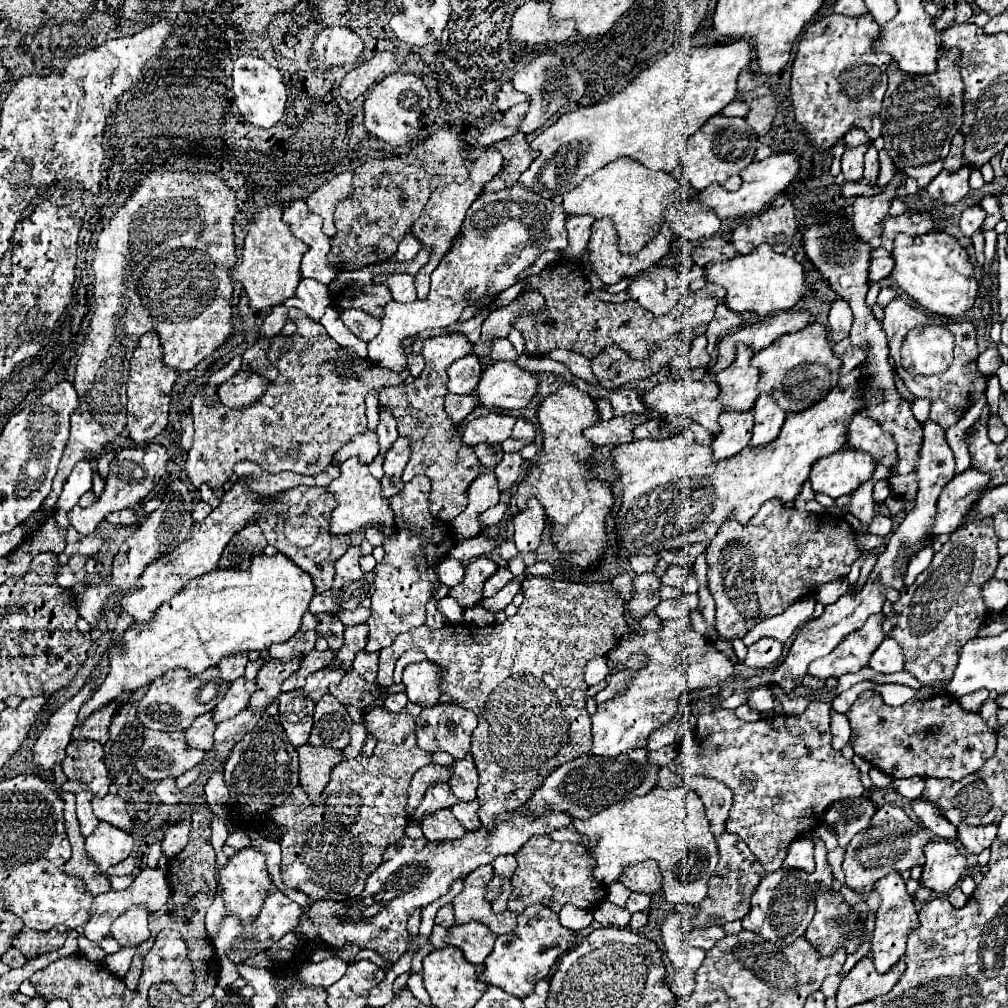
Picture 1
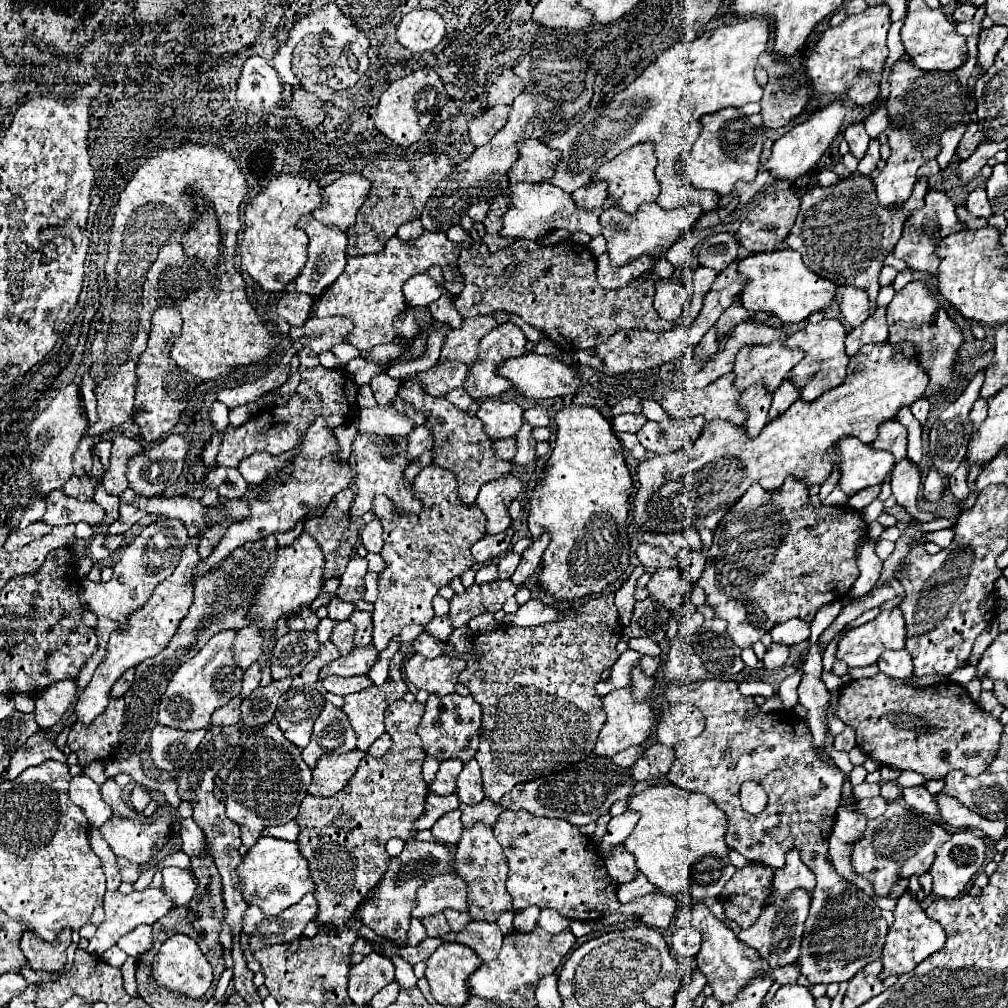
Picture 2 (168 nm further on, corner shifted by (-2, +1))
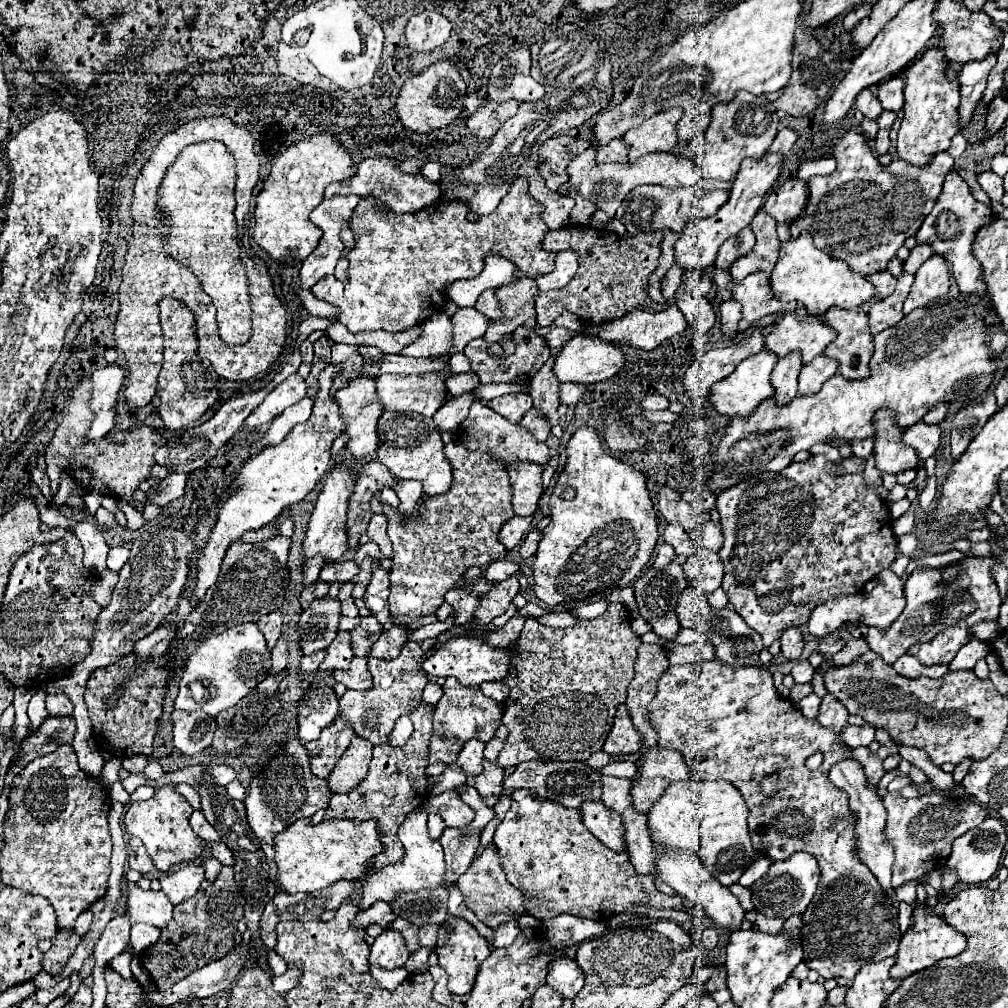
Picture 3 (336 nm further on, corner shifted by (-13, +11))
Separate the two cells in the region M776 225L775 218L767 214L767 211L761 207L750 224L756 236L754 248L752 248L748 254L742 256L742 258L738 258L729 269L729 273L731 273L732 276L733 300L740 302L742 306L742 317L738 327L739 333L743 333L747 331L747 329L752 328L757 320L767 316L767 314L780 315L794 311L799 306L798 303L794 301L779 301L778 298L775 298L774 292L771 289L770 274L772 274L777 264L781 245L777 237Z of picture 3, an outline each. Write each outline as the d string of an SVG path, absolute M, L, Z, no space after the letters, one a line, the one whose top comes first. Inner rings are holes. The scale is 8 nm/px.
M762 207L750 227L756 236L754 248L731 265L732 283L739 282L754 272L772 274L779 257L781 242L777 237L776 221Z
M754 272L743 280L732 283L733 300L741 303L742 317L738 332L743 333L767 314L782 314L796 310L799 306L794 301L782 302L775 298L771 289L770 275Z

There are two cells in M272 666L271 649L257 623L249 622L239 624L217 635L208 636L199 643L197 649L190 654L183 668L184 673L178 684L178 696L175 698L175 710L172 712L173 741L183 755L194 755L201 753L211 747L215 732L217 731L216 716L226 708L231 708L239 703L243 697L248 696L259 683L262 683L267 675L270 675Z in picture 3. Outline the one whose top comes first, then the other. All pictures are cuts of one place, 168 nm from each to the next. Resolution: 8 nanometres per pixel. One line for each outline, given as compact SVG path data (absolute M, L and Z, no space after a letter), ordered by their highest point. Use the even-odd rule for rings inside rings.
M257 623L239 624L220 634L208 636L187 659L178 684L179 694L174 701L175 709L199 710L216 717L254 691L270 675L271 666L271 649Z
M175 709L172 712L172 722L174 748L183 755L191 756L211 747L217 731L216 717L199 710Z

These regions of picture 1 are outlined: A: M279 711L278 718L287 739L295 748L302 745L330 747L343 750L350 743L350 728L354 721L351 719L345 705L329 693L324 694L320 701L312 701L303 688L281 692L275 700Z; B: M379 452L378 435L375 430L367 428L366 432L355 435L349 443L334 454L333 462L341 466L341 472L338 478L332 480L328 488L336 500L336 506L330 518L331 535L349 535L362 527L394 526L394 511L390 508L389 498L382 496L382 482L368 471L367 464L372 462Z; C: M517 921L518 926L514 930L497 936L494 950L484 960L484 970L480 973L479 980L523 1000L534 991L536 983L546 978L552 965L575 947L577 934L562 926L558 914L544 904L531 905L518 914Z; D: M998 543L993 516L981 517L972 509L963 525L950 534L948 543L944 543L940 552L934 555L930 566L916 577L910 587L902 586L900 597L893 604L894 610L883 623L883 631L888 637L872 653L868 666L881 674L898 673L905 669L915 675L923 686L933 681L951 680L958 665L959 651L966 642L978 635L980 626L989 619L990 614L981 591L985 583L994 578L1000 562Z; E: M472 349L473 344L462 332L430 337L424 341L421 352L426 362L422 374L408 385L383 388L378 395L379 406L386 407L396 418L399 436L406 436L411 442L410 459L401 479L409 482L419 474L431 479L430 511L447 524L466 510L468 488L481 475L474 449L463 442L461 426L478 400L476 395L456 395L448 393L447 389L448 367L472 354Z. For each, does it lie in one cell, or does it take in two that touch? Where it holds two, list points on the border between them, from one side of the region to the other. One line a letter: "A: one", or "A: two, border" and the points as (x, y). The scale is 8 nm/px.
A: two, border (315, 702), (312, 723), (308, 743)
B: two, border (366, 464), (358, 457), (350, 457), (341, 466)
C: one
D: two, border (888, 637), (893, 638), (901, 648), (904, 655), (904, 668)
E: two, border (448, 393), (444, 397), (444, 410), (460, 425)

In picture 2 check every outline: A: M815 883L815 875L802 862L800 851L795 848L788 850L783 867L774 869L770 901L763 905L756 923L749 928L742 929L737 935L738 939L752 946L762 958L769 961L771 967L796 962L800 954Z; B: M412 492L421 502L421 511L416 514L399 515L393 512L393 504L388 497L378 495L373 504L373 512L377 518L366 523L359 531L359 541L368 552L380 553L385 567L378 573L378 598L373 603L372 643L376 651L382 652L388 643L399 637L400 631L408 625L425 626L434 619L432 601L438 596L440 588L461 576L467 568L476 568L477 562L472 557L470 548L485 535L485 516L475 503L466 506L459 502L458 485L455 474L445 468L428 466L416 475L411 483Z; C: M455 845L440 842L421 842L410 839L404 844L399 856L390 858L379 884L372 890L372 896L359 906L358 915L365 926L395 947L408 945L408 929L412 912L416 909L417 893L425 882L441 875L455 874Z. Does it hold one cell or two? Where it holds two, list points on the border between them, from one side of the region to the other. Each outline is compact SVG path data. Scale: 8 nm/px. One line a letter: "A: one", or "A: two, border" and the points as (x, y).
A: two, border (811, 892), (800, 887), (786, 894), (778, 891), (771, 893)
B: two, border (378, 518), (382, 528), (383, 540), (380, 552)
C: one

